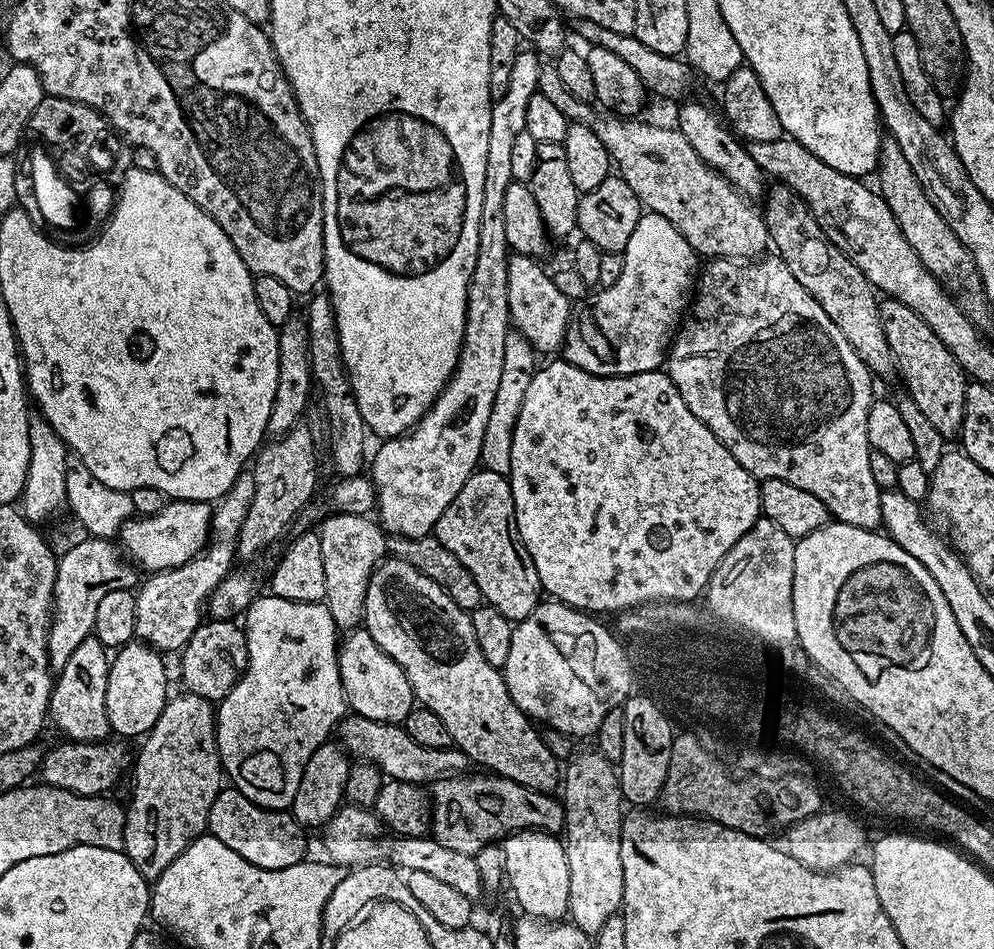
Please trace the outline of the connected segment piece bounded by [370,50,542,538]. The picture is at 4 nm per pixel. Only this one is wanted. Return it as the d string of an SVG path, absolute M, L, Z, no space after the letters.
M520 51L518 58L514 58L514 70L510 70L510 86L506 86L506 94L492 105L490 143L486 146L486 182L482 186L482 218L478 222L478 254L468 283L464 337L456 369L448 385L440 391L440 396L415 428L405 435L385 439L381 443L384 445L370 456L370 479L376 487L375 511L380 512L378 523L385 533L392 536L422 538L429 535L438 518L442 518L446 506L458 498L458 490L466 486L481 463L482 440L498 382L501 381L506 336L510 331L510 249L502 202L506 202L506 190L514 182L510 174L514 162L514 138L524 132L526 106L530 106L530 98L537 95L541 67L541 57L535 51Z

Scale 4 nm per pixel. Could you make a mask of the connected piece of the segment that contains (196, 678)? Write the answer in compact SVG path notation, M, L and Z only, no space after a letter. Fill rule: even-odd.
M205 619L190 634L186 646L179 653L180 680L187 691L198 694L202 698L219 702L230 694L232 687L240 681L244 667L248 665L248 640L241 625L235 619Z

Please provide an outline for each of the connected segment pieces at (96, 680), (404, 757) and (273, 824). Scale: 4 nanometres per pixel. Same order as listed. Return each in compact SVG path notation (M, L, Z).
M95 635L87 636L70 654L70 662L62 666L52 686L48 703L48 720L61 732L61 737L72 742L95 744L109 739L108 715L106 714L106 682L108 681L109 653L97 642Z
M348 714L338 725L338 736L339 732L339 743L349 757L374 765L390 780L401 780L417 786L430 786L446 776L459 776L467 773L470 768L468 755L459 748L421 746L419 742L414 742L414 738L410 738L410 734L406 734L403 726L398 724L374 722L370 718Z
M228 786L215 796L208 819L209 833L240 857L262 869L282 869L305 861L307 833L289 811L260 808Z

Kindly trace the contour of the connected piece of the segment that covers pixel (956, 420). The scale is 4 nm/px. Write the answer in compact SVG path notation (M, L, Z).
M891 298L879 305L880 321L884 323L884 337L892 351L895 371L904 379L906 395L914 399L924 417L938 433L945 438L956 438L960 435L962 414L966 406L966 390L969 381L964 375L962 366L942 346L942 338L930 330L930 326L910 306Z

